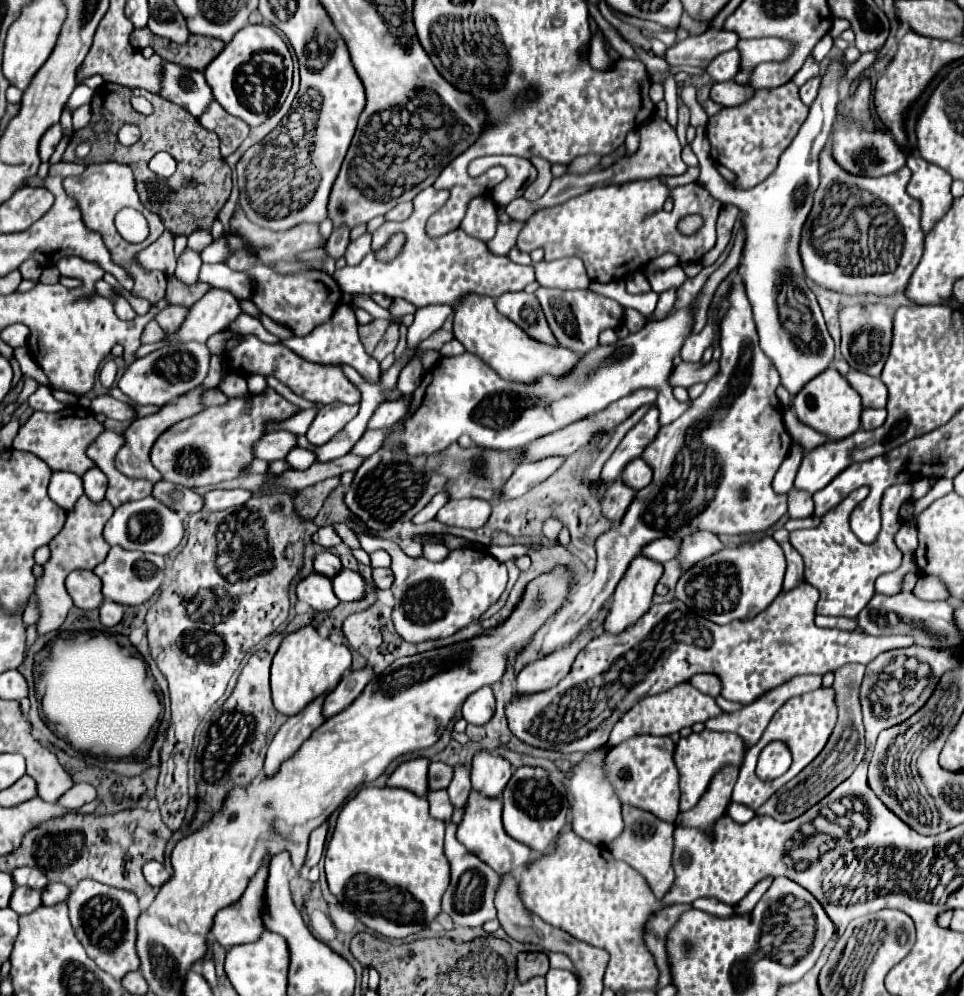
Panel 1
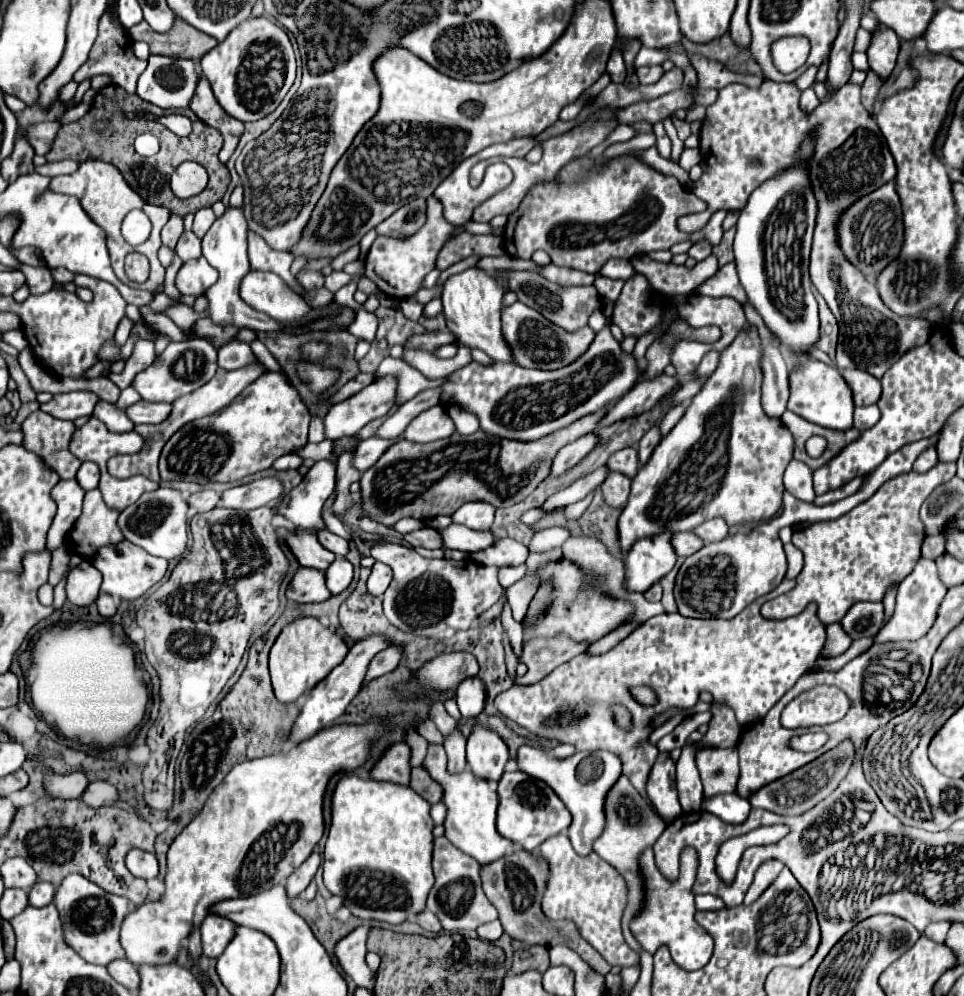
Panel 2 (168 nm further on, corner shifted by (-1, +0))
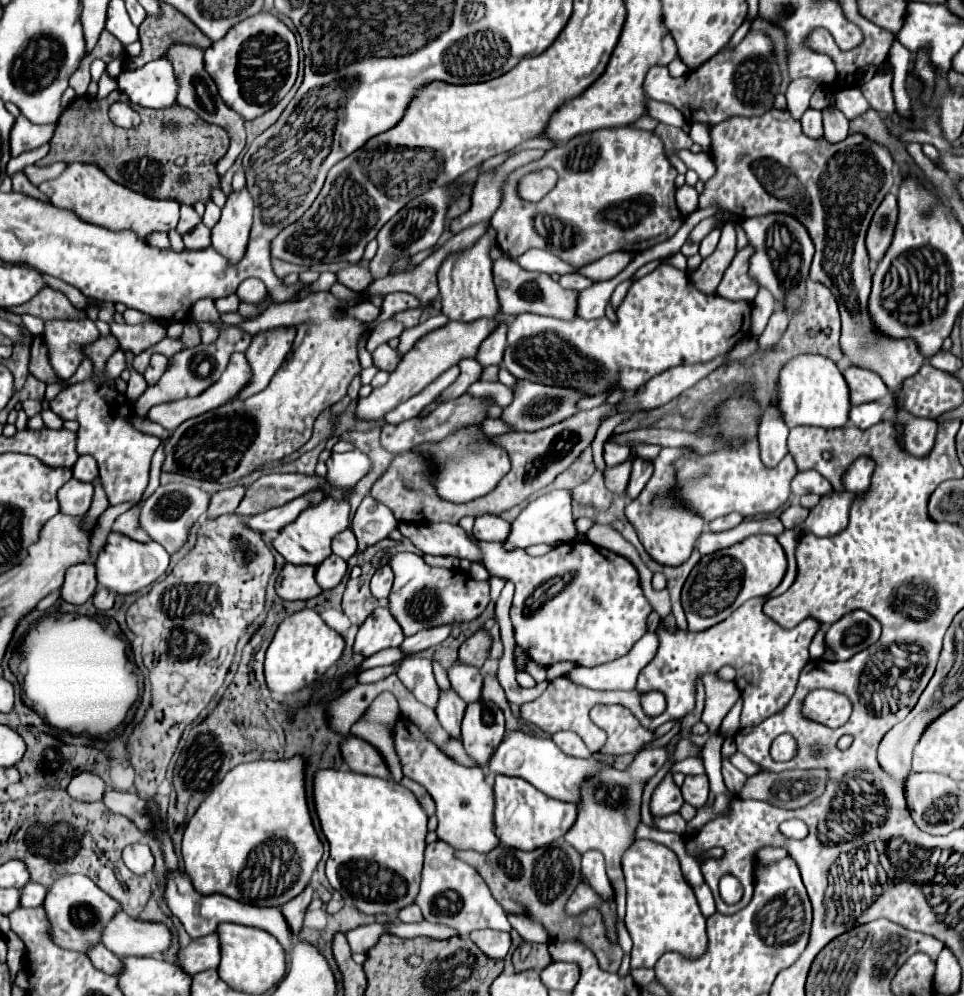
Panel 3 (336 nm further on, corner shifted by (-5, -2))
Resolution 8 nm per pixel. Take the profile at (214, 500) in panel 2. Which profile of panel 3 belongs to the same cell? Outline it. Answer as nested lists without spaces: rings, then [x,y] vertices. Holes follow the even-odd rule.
[[[234,486],[228,490],[220,490],[216,494],[210,496],[210,506],[208,506],[208,518],[218,518],[222,514],[230,514],[236,510],[236,506],[240,504],[242,496],[244,496],[244,486]]]

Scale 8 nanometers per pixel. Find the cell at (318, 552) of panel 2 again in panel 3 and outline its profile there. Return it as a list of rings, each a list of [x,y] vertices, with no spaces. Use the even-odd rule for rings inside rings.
[[[332,498],[322,500],[318,506],[312,510],[304,510],[292,526],[286,526],[280,530],[278,538],[274,538],[272,546],[286,558],[290,564],[310,564],[310,566],[320,566],[330,554],[330,542],[332,536],[340,534],[342,530],[348,528],[348,514],[350,514],[350,504],[346,500],[336,502]]]

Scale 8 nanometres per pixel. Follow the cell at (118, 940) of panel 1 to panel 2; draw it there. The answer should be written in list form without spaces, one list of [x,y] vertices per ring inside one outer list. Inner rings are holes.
[[[70,874],[56,888],[52,902],[58,908],[58,914],[62,920],[66,944],[70,944],[70,948],[74,948],[86,962],[106,966],[116,958],[124,958],[124,952],[118,940],[120,924],[124,916],[130,912],[128,908],[130,902],[124,896],[110,894],[80,874]]]

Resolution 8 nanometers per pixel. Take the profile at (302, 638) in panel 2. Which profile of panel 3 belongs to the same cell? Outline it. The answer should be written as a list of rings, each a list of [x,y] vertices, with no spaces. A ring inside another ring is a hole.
[[[300,610],[292,616],[288,616],[280,626],[278,632],[266,652],[264,662],[264,674],[266,684],[276,696],[288,696],[294,692],[300,692],[314,684],[318,678],[324,676],[324,672],[338,662],[344,650],[344,638],[326,626],[326,622],[320,618],[314,610]]]

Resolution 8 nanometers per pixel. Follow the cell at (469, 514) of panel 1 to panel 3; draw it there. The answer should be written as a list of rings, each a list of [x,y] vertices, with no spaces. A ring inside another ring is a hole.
[[[484,514],[484,516],[476,516],[472,534],[474,534],[476,540],[498,542],[498,540],[506,540],[508,538],[510,528],[512,528],[512,524],[506,522],[506,520],[502,520],[500,516]]]

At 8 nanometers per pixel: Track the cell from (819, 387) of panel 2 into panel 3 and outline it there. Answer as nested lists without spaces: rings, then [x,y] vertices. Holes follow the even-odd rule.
[[[802,354],[798,358],[792,358],[780,370],[778,398],[782,398],[782,412],[786,414],[786,424],[790,428],[794,426],[842,428],[848,422],[850,390],[838,366],[828,358],[812,354]]]

